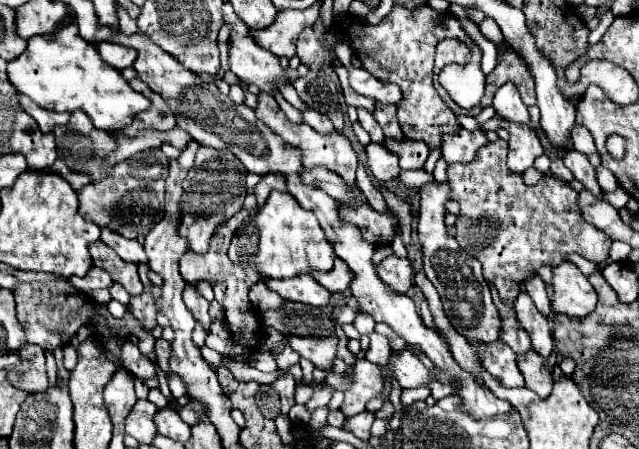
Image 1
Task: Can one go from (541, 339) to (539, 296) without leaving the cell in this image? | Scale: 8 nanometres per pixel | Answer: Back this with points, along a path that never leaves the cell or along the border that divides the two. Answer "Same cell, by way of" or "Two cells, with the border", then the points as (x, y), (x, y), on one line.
Two cells, with the border (525, 293), (531, 296), (536, 308), (544, 316), (552, 319)

